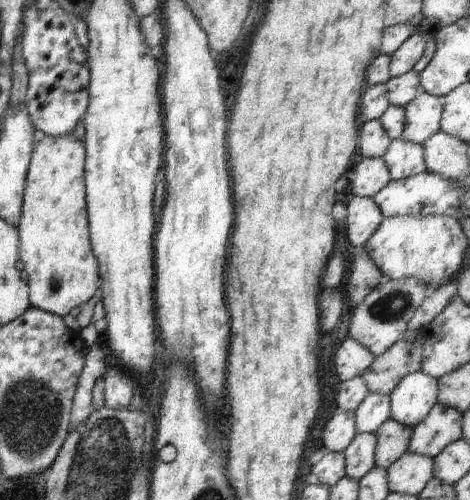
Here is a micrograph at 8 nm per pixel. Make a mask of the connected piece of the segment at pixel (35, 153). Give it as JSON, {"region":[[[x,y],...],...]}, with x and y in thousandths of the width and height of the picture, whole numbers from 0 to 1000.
{"region":[[[153,266],[149,270],[136,270],[136,274],[111,274],[106,270],[94,270],[94,274],[72,290],[68,302],[66,324],[57,342],[53,358],[53,374],[49,386],[49,408],[45,410],[45,440],[36,450],[40,470],[40,518],[51,522],[51,534],[55,546],[60,546],[62,570],[62,598],[68,614],[126,630],[130,636],[136,630],[145,630],[153,618],[187,606],[196,594],[206,586],[211,576],[213,542],[209,542],[209,522],[200,510],[196,510],[196,494],[191,494],[191,482],[187,482],[187,442],[185,434],[185,402],[181,384],[179,340],[181,340],[181,294],[177,284],[162,278]]]}

